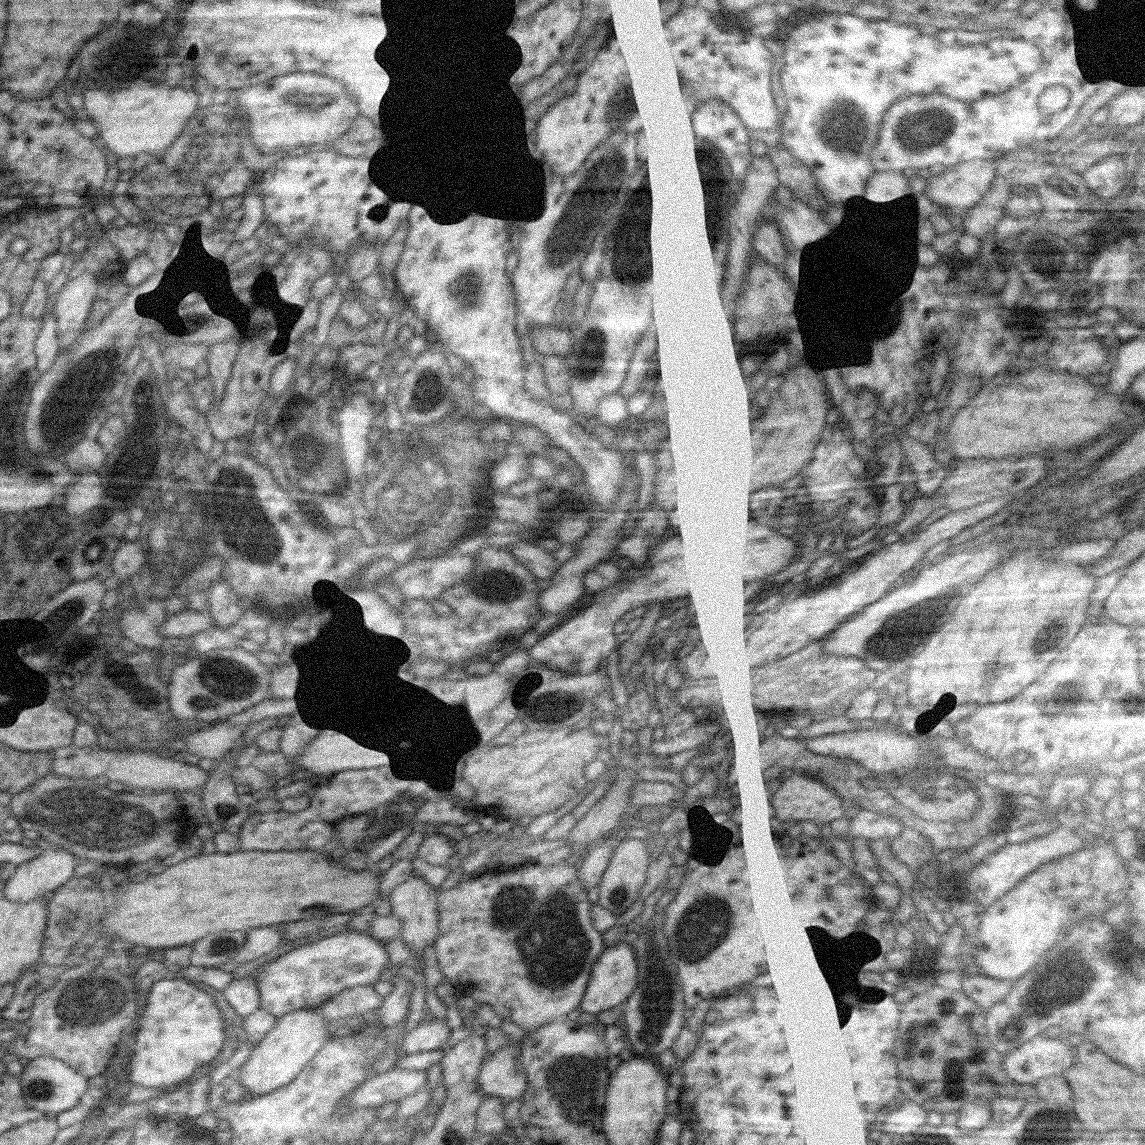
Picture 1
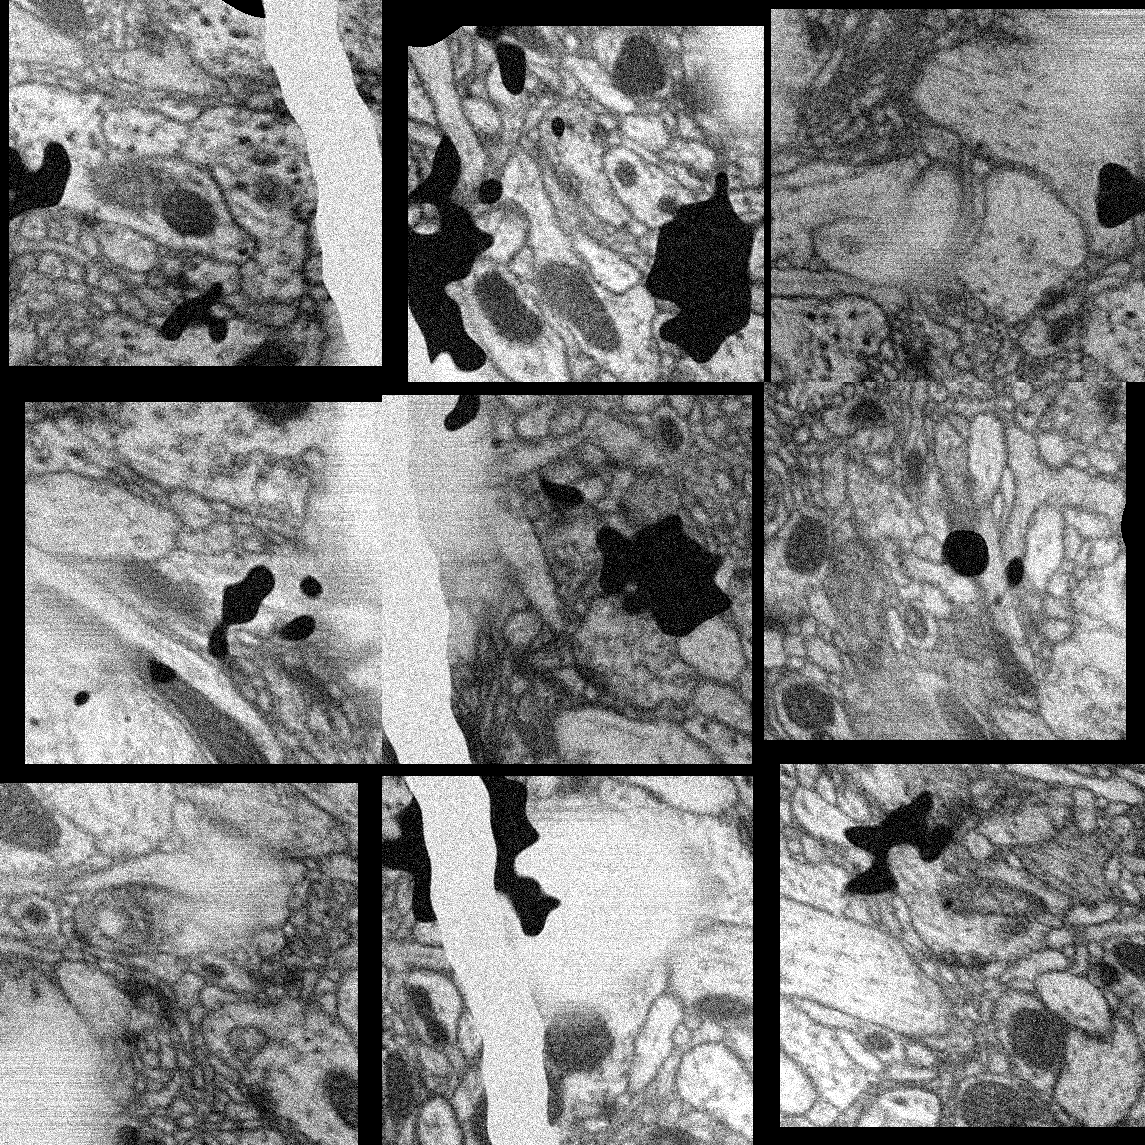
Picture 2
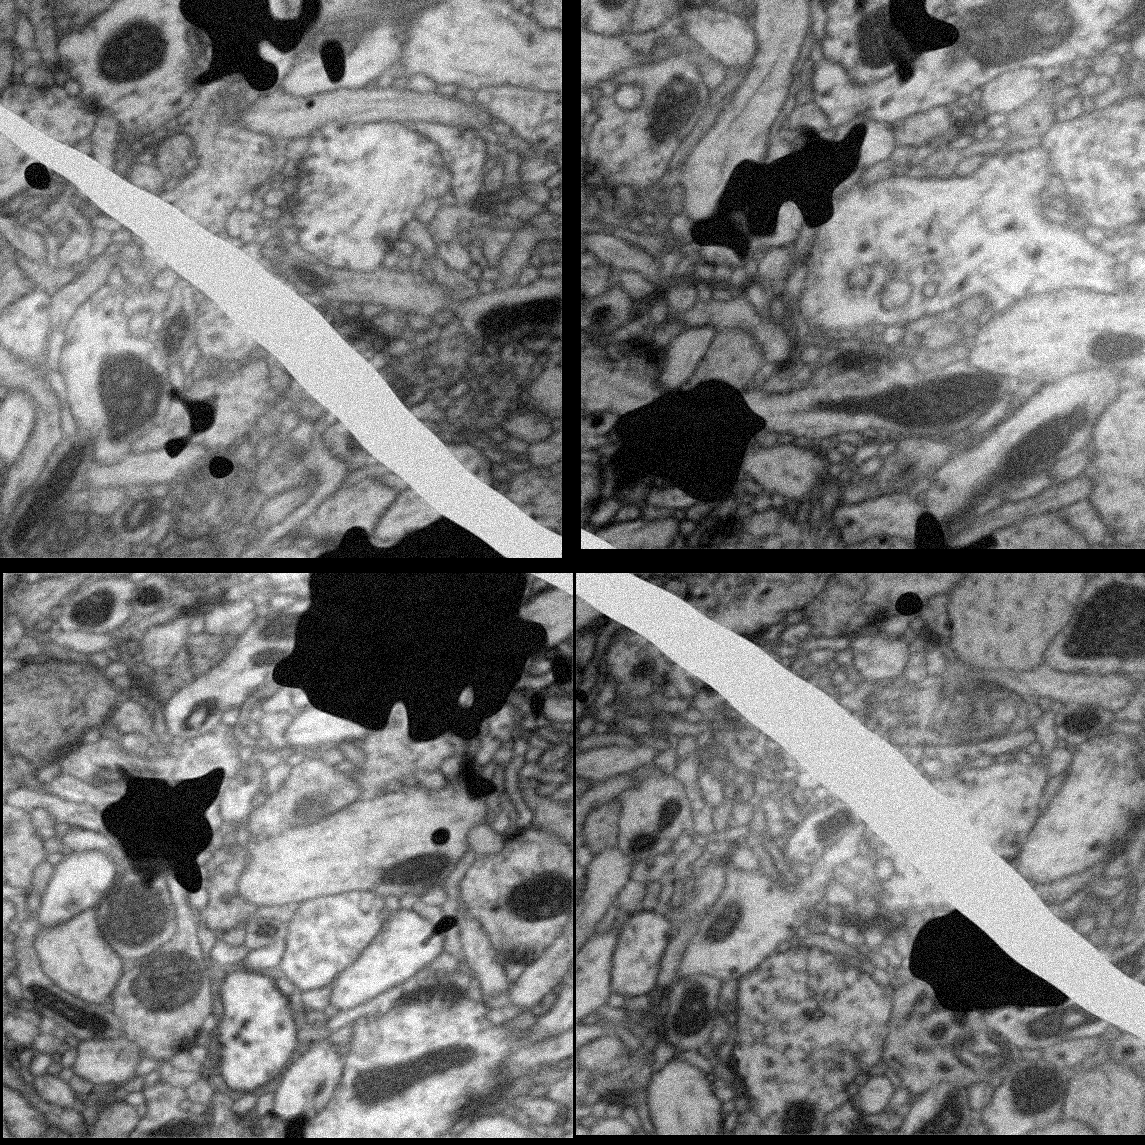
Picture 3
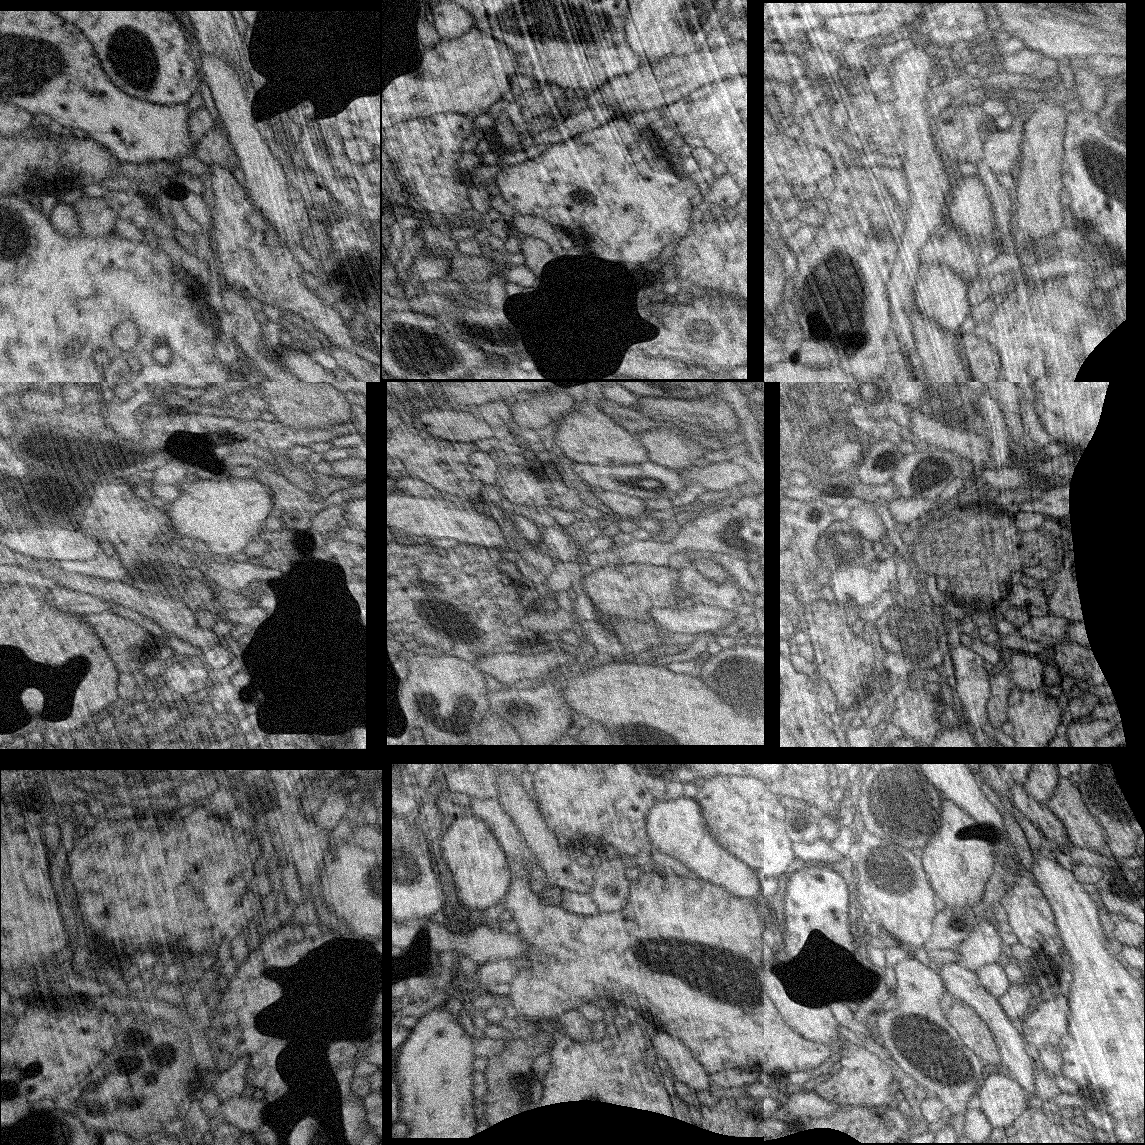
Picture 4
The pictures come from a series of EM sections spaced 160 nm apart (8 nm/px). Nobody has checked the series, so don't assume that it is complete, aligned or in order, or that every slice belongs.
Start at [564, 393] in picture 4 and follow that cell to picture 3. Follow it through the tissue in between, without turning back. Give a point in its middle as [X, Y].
[527, 426]

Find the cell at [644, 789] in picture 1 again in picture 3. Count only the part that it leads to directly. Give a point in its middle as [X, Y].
[598, 765]

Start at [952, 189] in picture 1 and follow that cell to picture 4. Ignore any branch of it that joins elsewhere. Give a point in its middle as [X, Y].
[5, 119]

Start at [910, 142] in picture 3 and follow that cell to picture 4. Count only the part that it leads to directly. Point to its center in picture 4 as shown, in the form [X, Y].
[44, 161]

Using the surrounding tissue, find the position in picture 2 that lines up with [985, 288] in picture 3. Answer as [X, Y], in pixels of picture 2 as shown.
[133, 477]

